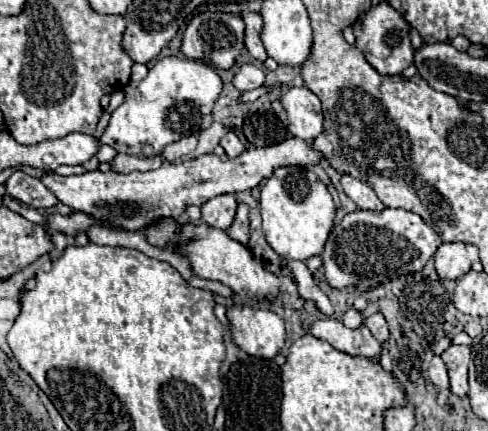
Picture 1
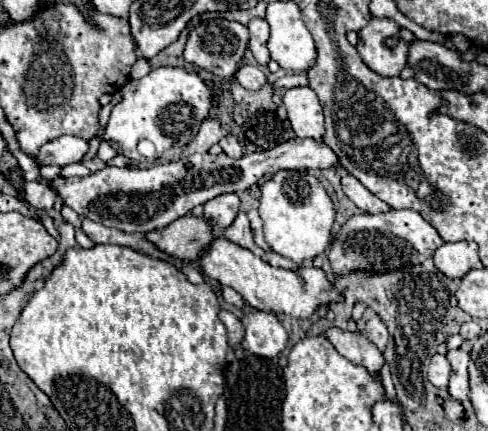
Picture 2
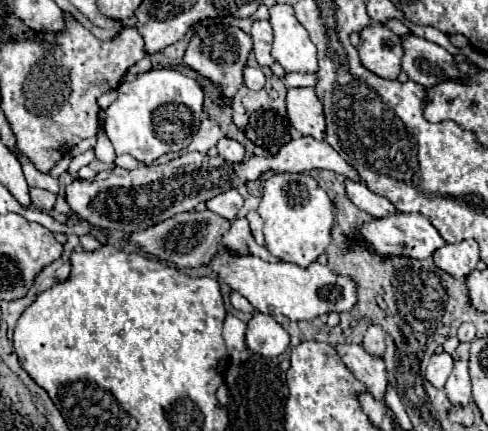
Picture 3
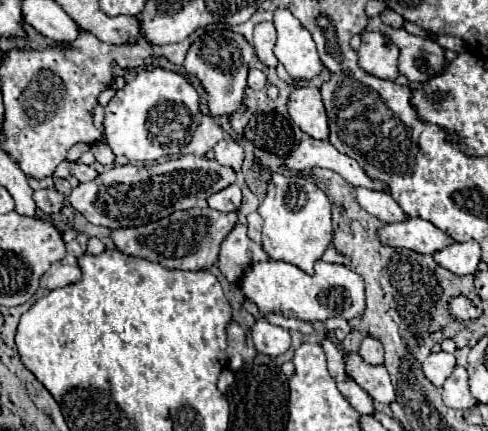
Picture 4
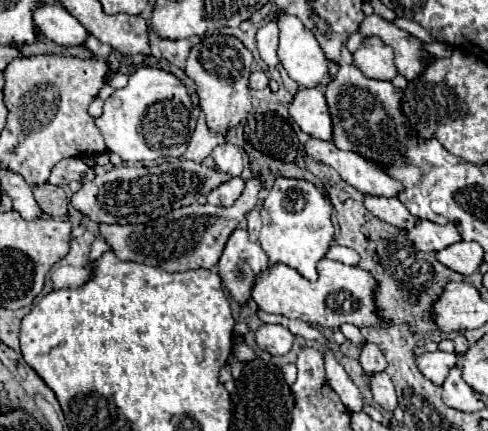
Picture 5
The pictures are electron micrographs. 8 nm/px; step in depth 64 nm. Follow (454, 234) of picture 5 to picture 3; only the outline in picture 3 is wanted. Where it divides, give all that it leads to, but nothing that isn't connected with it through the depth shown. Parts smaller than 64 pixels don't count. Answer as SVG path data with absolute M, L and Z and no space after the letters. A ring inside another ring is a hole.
M402 214L388 216L384 220L372 220L370 224L360 228L362 238L370 244L370 248L382 256L412 256L416 260L432 256L438 248L446 244L446 240L440 236L440 232L422 216L422 214Z

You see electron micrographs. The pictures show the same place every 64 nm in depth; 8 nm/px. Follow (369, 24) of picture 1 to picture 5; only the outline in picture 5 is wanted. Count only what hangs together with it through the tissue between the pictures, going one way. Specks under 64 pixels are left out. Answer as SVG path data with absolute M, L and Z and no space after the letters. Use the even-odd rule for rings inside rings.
M364 38L362 46L354 52L354 66L374 80L392 80L398 74L392 48L376 38Z

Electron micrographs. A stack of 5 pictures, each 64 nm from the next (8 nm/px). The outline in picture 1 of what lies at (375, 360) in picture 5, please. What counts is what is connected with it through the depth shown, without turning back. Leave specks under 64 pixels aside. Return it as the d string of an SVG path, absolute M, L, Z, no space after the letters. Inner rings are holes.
M380 312L372 314L370 318L366 318L364 326L366 326L366 328L372 332L372 336L374 336L374 338L376 338L380 344L388 340L388 324L386 324L384 316L380 316Z

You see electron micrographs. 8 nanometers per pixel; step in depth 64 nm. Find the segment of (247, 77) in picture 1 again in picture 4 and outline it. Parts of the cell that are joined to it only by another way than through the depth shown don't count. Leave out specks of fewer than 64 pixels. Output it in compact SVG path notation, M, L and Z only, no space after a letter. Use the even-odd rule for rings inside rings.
M250 70L248 74L248 86L252 90L262 90L266 86L266 76L262 70Z

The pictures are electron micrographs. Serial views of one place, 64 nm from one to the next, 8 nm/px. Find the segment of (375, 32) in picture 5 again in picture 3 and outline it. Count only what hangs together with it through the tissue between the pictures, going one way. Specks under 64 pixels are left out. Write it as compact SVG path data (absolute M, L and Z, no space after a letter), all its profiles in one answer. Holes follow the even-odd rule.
M406 34L402 36L402 48L404 48L402 70L408 74L412 82L430 88L440 80L456 76L456 62L452 54L442 46L426 38Z

